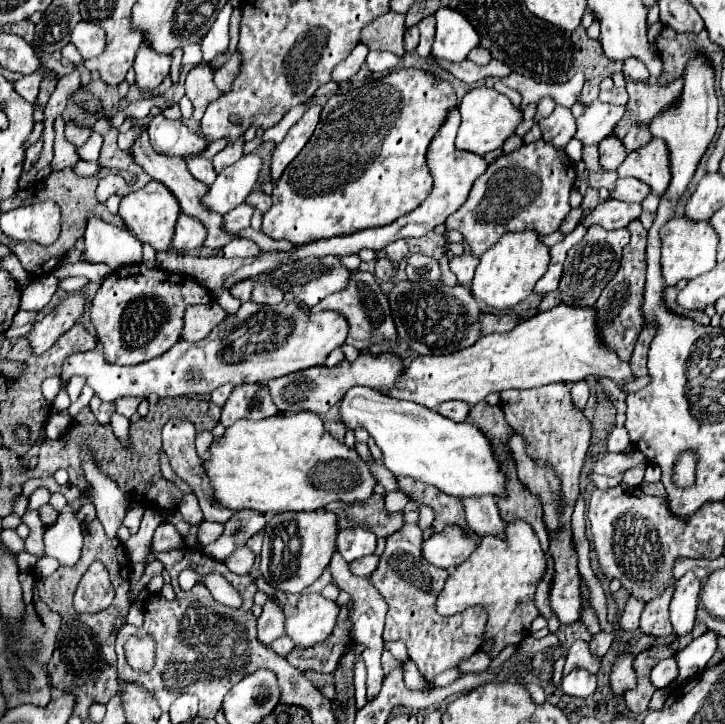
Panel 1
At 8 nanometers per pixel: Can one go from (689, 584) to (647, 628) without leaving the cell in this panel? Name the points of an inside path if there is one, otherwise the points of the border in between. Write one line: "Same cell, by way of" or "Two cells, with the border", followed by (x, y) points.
Two cells, with the border (673, 638), (673, 627), (670, 623), (668, 609), (674, 594), (674, 589)

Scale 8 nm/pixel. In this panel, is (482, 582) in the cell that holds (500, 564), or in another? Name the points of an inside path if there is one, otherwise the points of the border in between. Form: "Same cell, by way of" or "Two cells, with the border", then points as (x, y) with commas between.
Same cell, by way of (490, 572)

